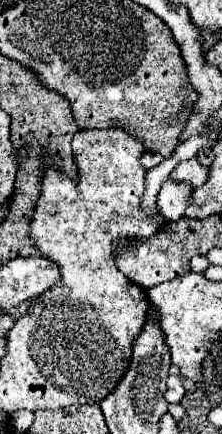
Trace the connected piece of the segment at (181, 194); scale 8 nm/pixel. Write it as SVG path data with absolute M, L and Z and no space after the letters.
M170 176L164 180L158 192L158 206L166 220L178 220L184 216L186 206L192 200L192 186L188 182L176 182Z

